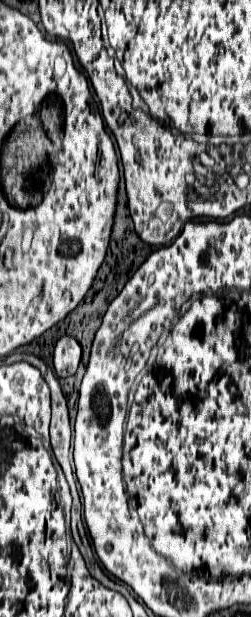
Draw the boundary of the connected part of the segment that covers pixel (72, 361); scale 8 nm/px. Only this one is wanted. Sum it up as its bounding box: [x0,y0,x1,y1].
[53,336,81,378]

